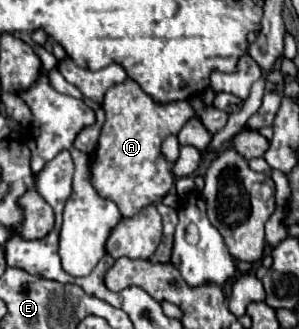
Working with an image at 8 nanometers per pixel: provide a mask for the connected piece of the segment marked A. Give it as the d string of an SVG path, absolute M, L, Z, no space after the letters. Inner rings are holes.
M131 79L105 93L103 109L107 121L101 129L97 151L91 155L91 181L103 199L119 205L123 217L135 217L143 207L159 203L173 187L173 163L167 163L161 153L161 143L167 135L179 133L181 127L195 115L195 109L189 101L159 105Z

